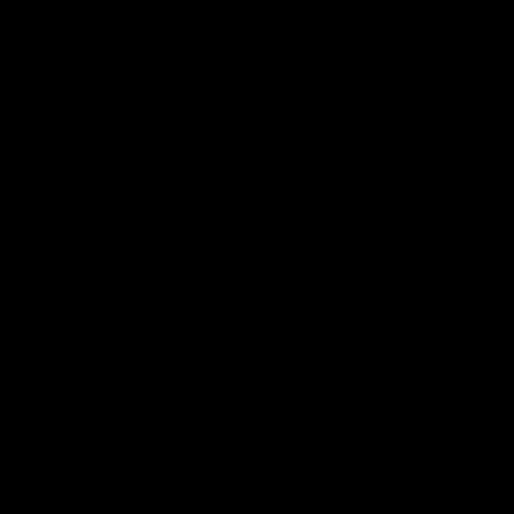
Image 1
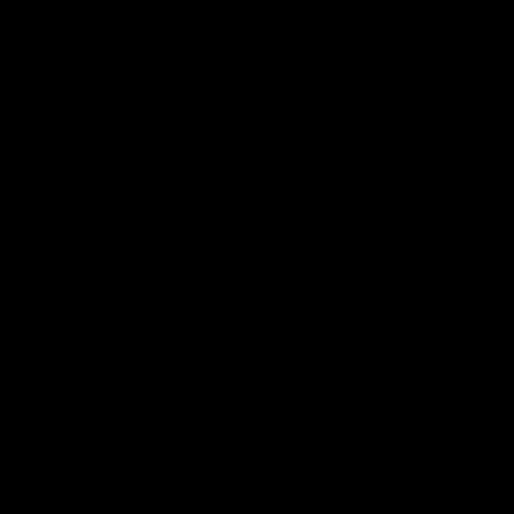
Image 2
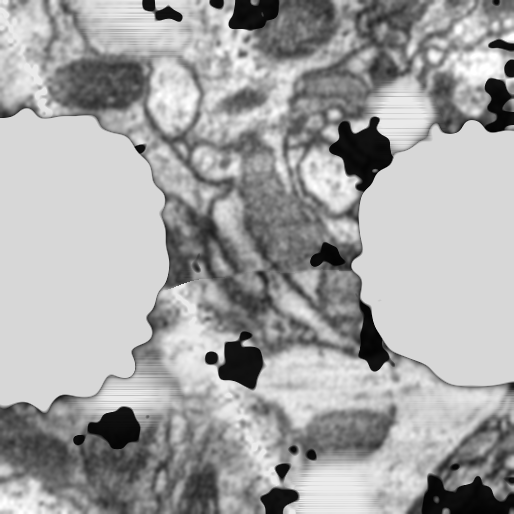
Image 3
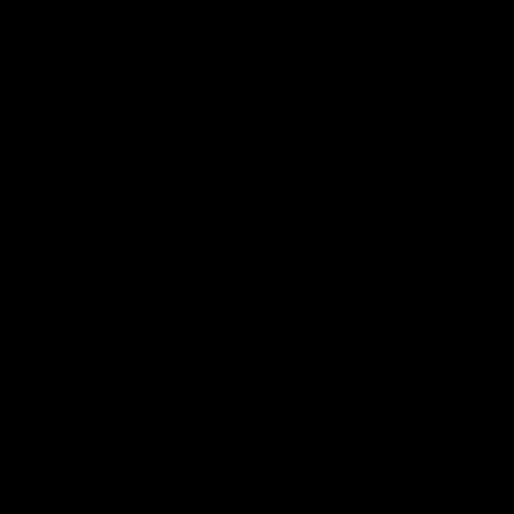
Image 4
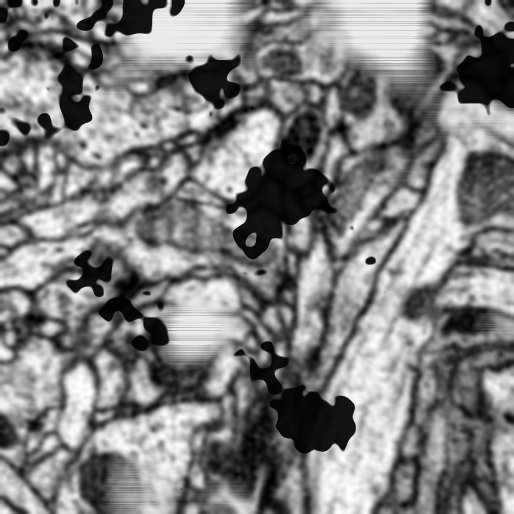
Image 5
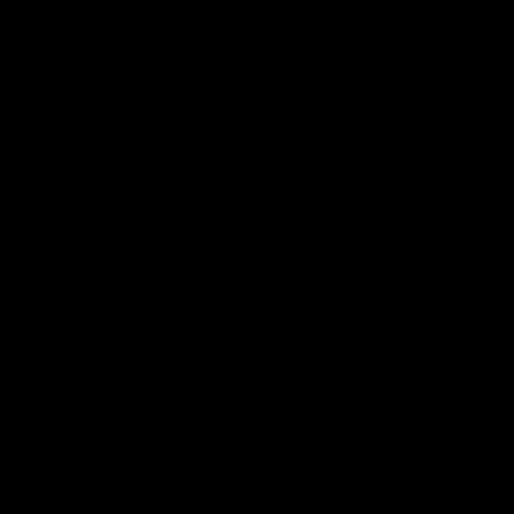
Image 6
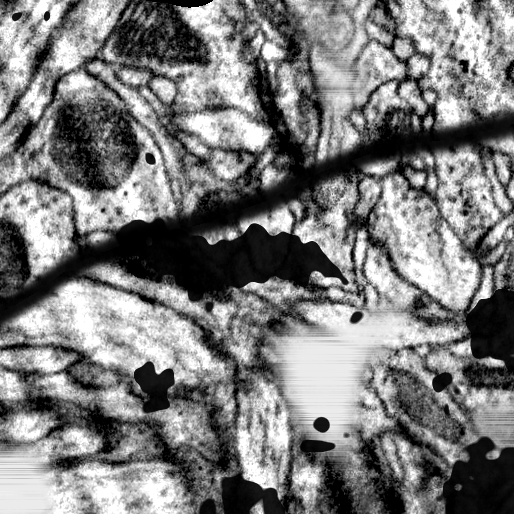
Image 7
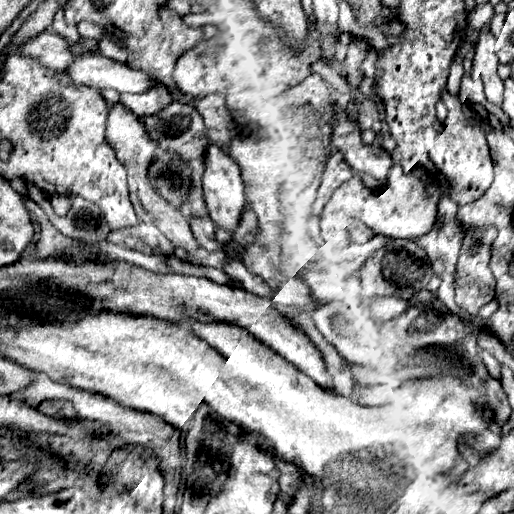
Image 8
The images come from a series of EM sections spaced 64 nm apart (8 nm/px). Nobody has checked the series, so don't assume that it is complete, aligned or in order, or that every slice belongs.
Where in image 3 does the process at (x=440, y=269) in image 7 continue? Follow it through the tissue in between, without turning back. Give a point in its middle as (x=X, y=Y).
(x=326, y=172)

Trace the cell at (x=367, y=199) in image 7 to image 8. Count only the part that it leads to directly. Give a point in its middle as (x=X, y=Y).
(x=336, y=173)

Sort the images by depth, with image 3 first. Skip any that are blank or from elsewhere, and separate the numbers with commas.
3, 8, 5, 7

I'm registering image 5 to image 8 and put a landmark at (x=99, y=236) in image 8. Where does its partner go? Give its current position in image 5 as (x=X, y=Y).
(x=230, y=444)

